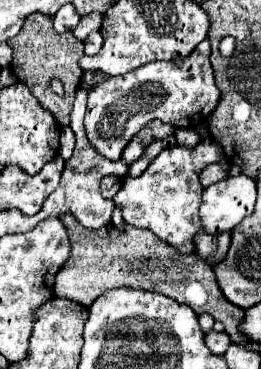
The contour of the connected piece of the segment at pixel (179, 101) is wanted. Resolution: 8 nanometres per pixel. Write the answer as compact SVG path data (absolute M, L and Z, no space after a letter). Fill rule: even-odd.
M205 39L193 49L187 59L179 63L155 61L127 75L107 77L95 89L91 89L85 113L85 131L93 149L109 157L111 161L117 161L131 137L153 119L171 123L177 129L189 125L191 129L195 129L197 125L201 125L201 121L205 121L205 111L209 117L209 113L217 109L221 99L221 91L217 89L213 77L209 53L211 45Z

